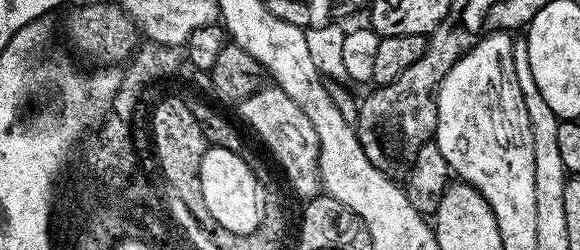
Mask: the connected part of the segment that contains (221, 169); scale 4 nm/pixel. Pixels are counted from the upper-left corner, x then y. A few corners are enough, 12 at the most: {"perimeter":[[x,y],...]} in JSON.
{"perimeter":[[228,149],[200,167],[209,218],[234,233],[260,232],[261,179]]}

